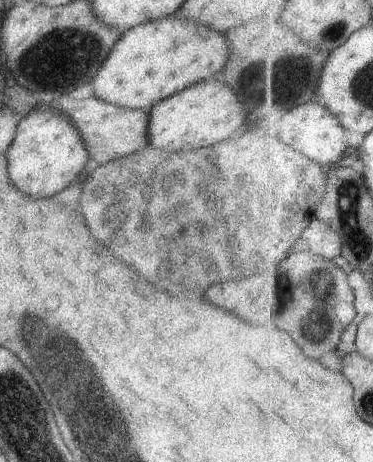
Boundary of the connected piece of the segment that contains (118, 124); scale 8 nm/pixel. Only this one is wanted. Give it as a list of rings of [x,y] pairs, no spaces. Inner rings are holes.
[[[66,95],[55,96],[53,102],[44,102],[42,106],[60,111],[72,122],[77,133],[82,137],[88,158],[97,162],[98,165],[134,154],[149,145],[147,135],[149,116],[147,111],[119,107],[102,102],[96,97],[71,100]]]

